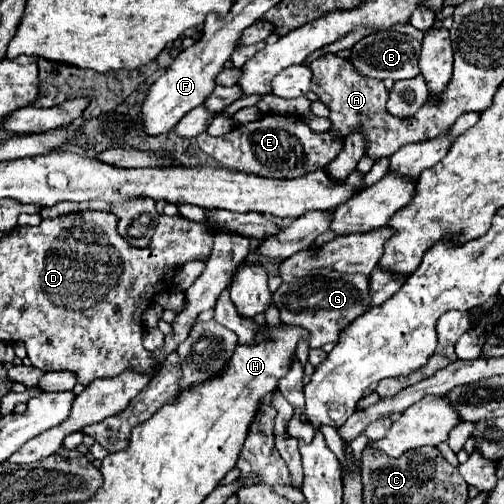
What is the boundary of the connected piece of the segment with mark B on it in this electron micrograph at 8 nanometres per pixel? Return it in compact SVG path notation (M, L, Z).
M387 30L387 32L375 32L375 34L359 40L353 46L353 54L349 60L353 62L355 70L361 72L363 76L371 76L377 80L385 80L385 78L405 80L405 78L415 78L419 74L419 66L417 66L419 54L421 54L421 42L419 40L405 36L401 32Z

